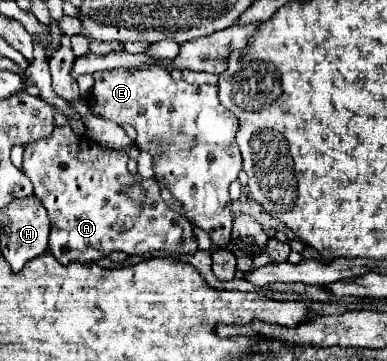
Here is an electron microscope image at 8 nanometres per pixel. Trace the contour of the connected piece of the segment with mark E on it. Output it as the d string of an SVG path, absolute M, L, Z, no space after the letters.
M113 69L99 71L93 75L95 87L89 95L91 111L103 119L109 119L117 125L133 125L137 131L137 145L141 151L151 153L155 175L165 181L175 199L185 205L187 219L197 227L205 229L215 247L225 247L231 235L231 199L227 187L237 179L241 171L241 151L235 143L237 133L237 117L223 109L217 87L215 85L196 85L181 81L173 81L173 77L163 69Z

